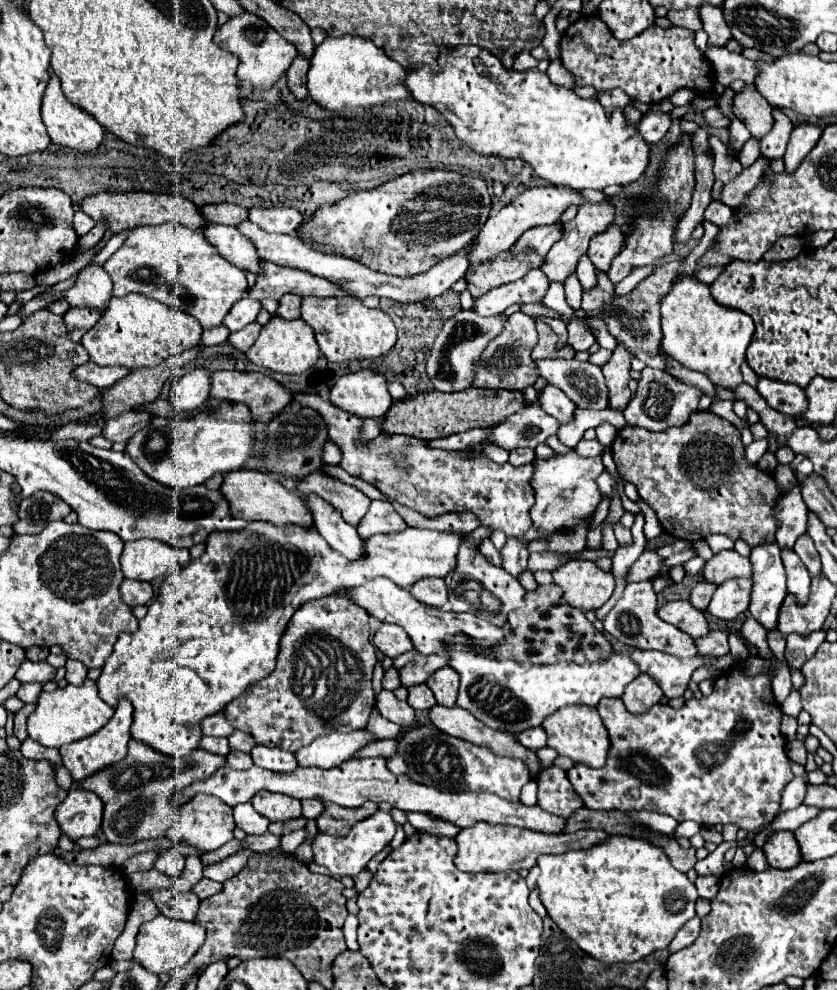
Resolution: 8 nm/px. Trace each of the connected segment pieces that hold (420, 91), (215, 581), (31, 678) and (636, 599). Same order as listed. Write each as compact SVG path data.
M454 46L440 48L436 58L440 72L432 72L428 64L420 68L406 70L406 88L412 98L420 104L436 108L454 128L456 136L468 144L474 152L482 156L498 158L520 158L534 168L534 172L556 186L570 188L594 188L602 190L606 186L626 186L638 180L648 166L648 144L636 134L636 128L628 128L622 112L614 112L608 120L604 108L594 100L584 100L568 88L550 82L546 72L538 68L516 72L514 68L504 68L504 64L478 46Z
M252 520L246 524L246 528L242 530L232 530L232 532L212 532L212 536L208 536L208 542L206 542L206 550L200 558L194 558L190 560L186 566L182 566L179 570L176 570L169 574L160 586L160 592L158 592L158 598L156 602L152 602L148 606L148 614L146 618L142 618L138 622L138 630L136 632L122 632L114 644L114 650L112 654L106 658L106 664L102 668L102 674L100 678L96 680L98 684L98 690L100 690L100 696L104 702L108 702L110 706L116 706L120 698L128 698L132 704L134 704L134 724L132 724L132 738L138 738L142 742L146 742L148 746L156 748L158 752L164 752L164 754L170 754L170 756L176 756L176 758L184 758L188 756L200 742L202 738L202 732L200 732L200 720L204 720L206 716L212 716L212 714L218 714L228 702L232 702L234 698L238 698L248 686L252 686L254 682L262 680L264 676L268 676L276 664L276 654L278 654L278 644L280 644L280 638L290 622L290 618L294 616L294 612L306 604L308 600L312 598L322 598L322 596L328 596L328 594L334 594L334 592L340 592L344 588L356 588L356 586L362 586L366 580L372 580L376 576L384 576L384 578L390 578L396 586L400 588L410 588L416 580L420 578L426 578L426 576L440 576L444 578L448 572L452 572L452 566L456 566L456 554L458 554L458 546L462 542L464 534L456 534L456 532L438 532L438 530L418 530L418 528L406 528L402 532L396 532L396 534L378 534L378 536L370 536L368 540L364 540L364 556L358 558L358 560L344 560L344 556L340 556L336 550L332 550L328 546L328 542L318 534L316 528L304 528L304 526L298 526L298 524L270 524L270 522L264 522L264 520Z
M24 660L16 672L16 678L20 682L40 682L46 684L50 680L54 680L56 676L56 668L52 668L48 662L32 662L32 660Z
M638 582L638 584L628 584L622 598L618 604L610 610L610 614L604 618L604 630L618 638L622 644L640 648L640 650L660 650L678 658L694 658L698 656L694 638L676 626L664 622L656 614L656 592L652 590L652 582Z

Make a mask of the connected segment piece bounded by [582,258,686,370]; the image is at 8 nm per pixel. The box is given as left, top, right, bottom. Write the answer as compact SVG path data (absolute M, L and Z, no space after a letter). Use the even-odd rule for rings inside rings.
M686 258L682 260L674 260L670 264L658 266L654 268L654 272L650 276L646 276L630 294L626 296L616 296L614 292L614 284L608 278L606 272L596 272L596 286L586 290L582 294L582 310L590 316L590 318L600 318L606 322L608 332L638 360L642 360L646 366L652 368L660 368L666 370L666 358L660 354L660 344L662 344L662 332L660 332L660 296L664 296L664 292L668 292L668 288L672 286L672 280L676 280L680 266L684 266Z

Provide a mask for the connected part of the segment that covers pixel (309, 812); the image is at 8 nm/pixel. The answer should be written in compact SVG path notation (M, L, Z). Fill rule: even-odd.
M308 798L308 800L302 800L302 814L306 816L306 818L318 818L320 816L320 812L324 810L324 806L322 806L322 800L316 800L316 798Z

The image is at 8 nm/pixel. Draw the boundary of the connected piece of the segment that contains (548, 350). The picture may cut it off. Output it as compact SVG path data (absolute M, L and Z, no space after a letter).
M536 322L540 340L532 352L532 358L572 358L574 356L574 348L572 346L558 346L558 334L544 322Z

